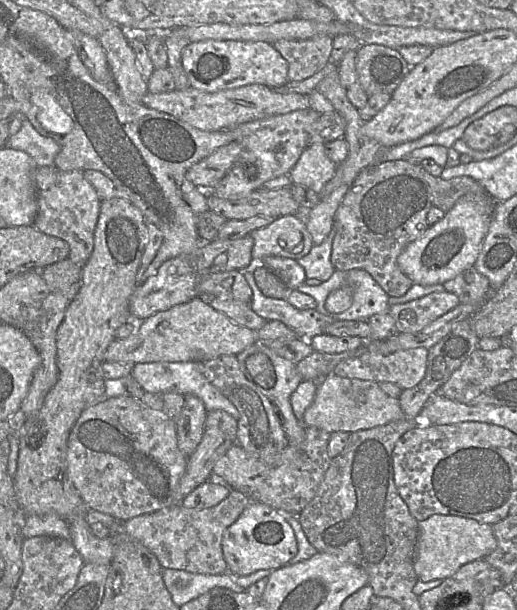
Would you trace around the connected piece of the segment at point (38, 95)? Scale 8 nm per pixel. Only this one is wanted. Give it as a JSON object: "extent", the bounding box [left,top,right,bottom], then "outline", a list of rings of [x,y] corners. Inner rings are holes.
{"extent":[30,88,73,134],"outline":[[[42,88],[31,90],[30,98],[37,107],[37,116],[42,127],[56,134],[71,132],[73,120],[63,110],[50,90]]]}

